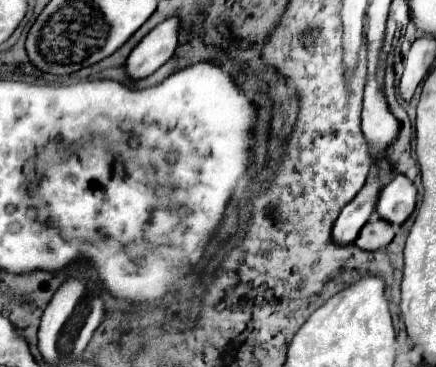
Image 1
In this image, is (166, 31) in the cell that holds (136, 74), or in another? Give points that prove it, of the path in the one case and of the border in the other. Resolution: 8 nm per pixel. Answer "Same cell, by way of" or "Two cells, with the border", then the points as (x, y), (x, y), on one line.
Same cell, by way of (133, 66)

